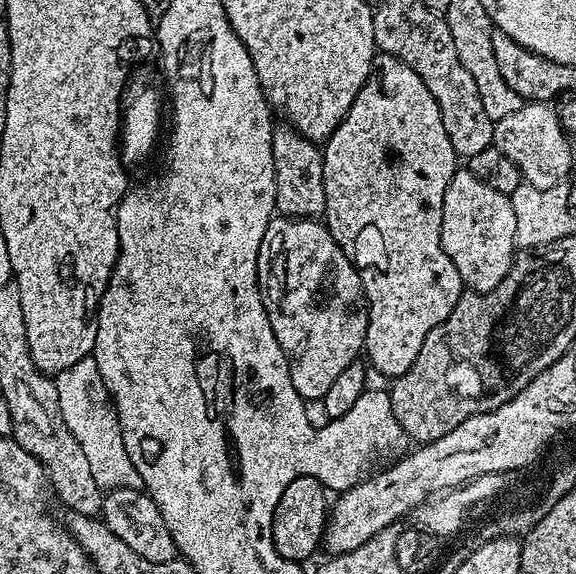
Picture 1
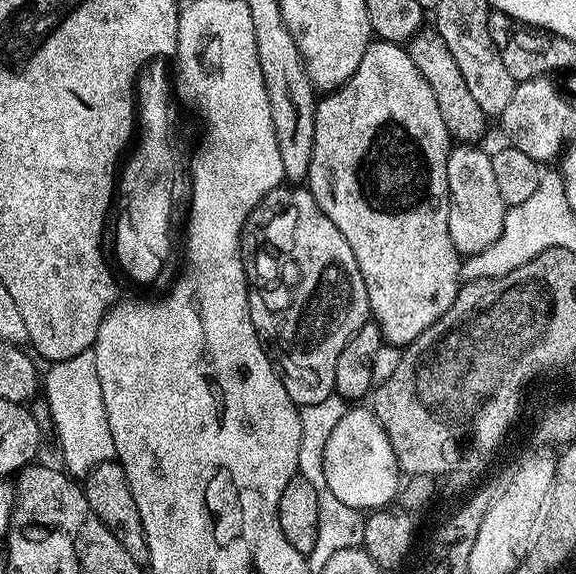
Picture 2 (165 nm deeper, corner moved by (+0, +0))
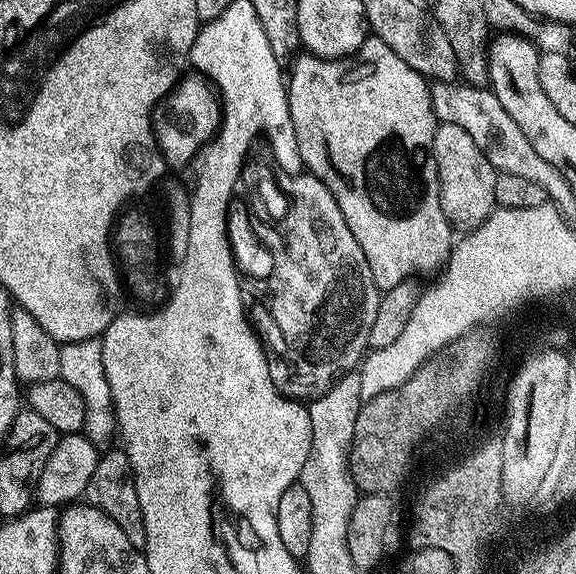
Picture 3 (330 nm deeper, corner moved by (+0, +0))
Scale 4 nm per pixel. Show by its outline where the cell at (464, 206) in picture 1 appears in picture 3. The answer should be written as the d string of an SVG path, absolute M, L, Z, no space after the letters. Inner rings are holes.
M440 124L437 127L434 134L434 158L440 171L442 210L449 224L456 230L471 230L482 226L482 222L486 222L486 218L490 218L498 206L494 198L498 175L496 167L489 162L486 154L482 154L478 142L474 142L474 138L470 138L462 126L453 124Z

